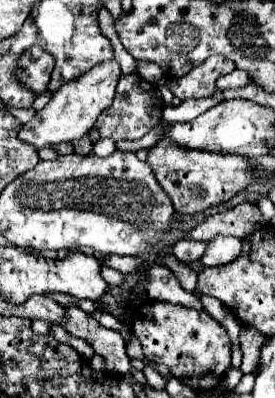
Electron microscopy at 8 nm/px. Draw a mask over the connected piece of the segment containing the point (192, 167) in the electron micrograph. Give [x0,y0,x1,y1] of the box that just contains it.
[147,143,253,215]

